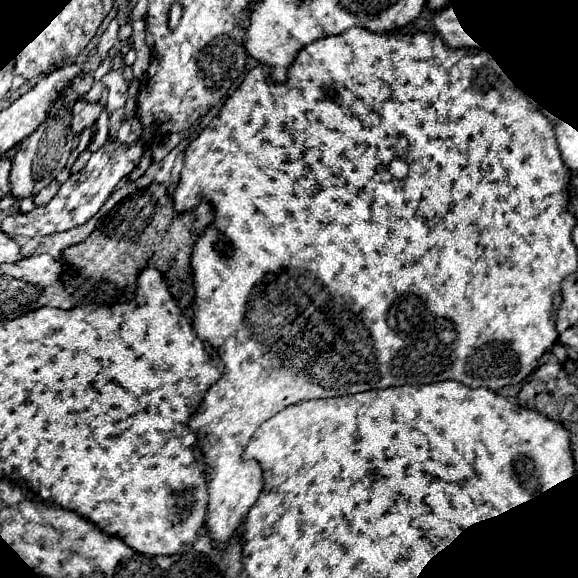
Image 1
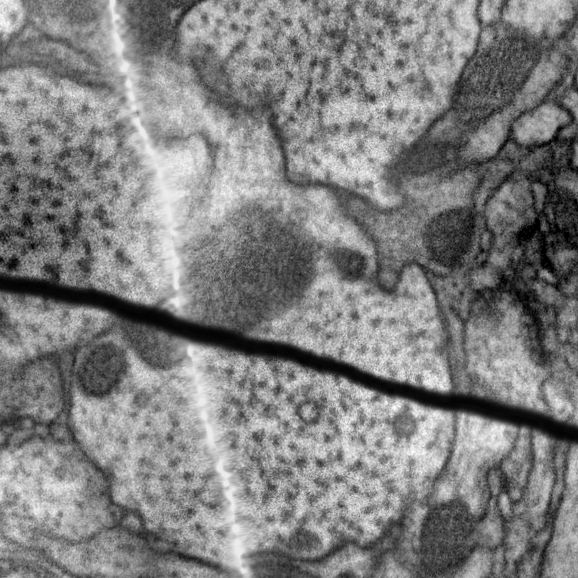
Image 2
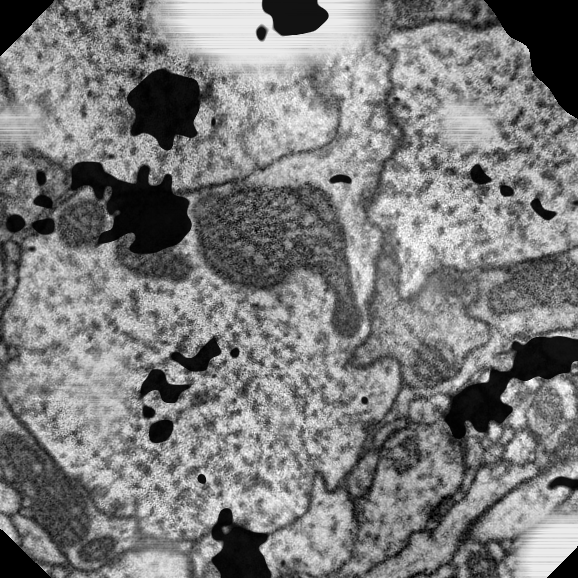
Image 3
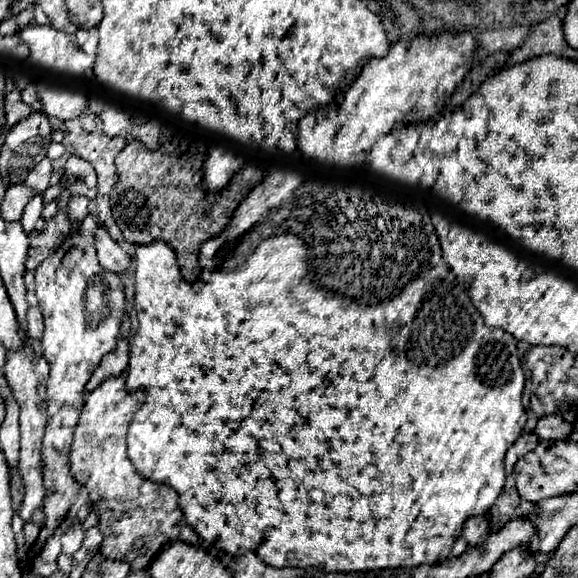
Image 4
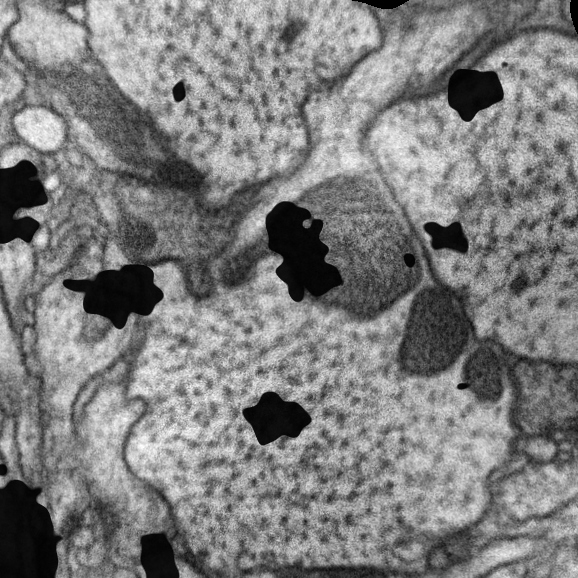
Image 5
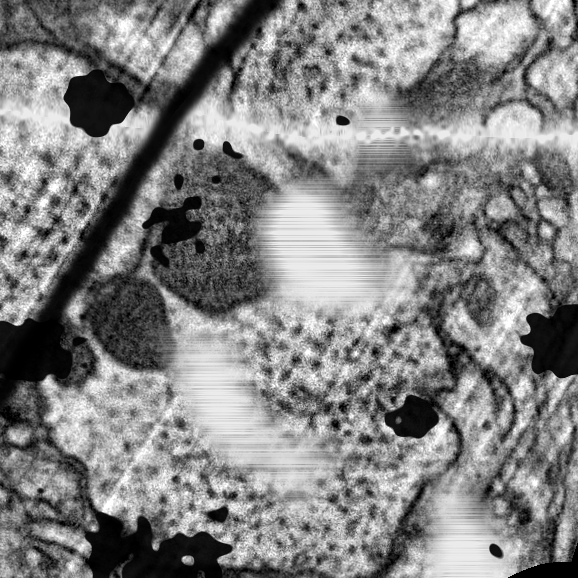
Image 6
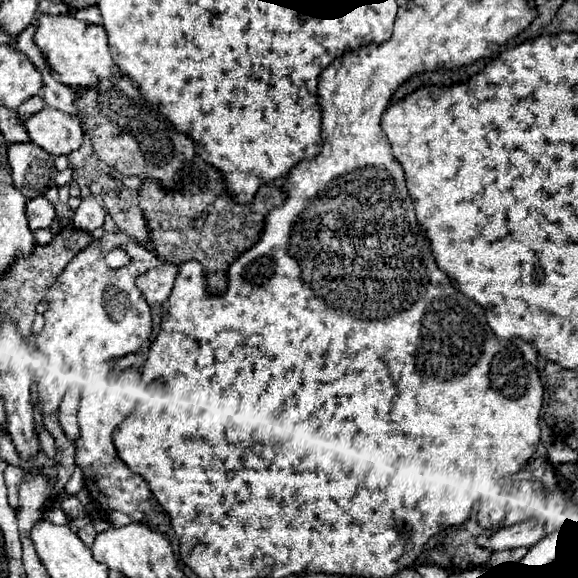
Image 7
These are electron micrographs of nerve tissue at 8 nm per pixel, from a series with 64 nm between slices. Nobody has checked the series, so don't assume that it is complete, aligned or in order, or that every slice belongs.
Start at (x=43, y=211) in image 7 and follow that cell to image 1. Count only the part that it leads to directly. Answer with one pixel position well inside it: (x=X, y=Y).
(x=81, y=115)

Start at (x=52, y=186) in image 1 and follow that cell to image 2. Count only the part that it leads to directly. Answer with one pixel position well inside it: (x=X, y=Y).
(x=539, y=189)

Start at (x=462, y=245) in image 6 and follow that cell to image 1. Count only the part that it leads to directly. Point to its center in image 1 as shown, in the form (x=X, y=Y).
(x=457, y=271)

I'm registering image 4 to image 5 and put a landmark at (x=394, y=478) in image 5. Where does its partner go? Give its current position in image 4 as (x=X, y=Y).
(x=414, y=473)

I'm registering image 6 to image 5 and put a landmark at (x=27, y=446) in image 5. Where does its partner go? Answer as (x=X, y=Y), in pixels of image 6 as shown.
(x=561, y=436)

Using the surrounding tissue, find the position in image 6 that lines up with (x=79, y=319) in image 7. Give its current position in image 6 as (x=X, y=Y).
(x=513, y=311)

